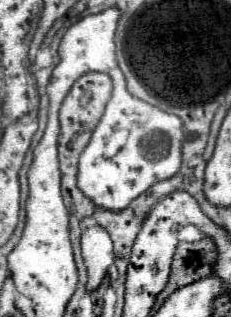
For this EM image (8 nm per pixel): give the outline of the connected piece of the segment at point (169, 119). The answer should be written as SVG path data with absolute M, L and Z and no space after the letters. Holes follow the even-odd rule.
M112 78L114 92L100 118L90 144L80 154L78 188L108 210L124 210L152 184L172 178L182 164L184 128L176 114L168 114L138 98L126 98L126 80ZM96 158L96 160L94 160Z

